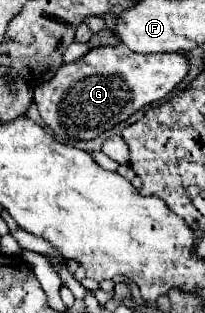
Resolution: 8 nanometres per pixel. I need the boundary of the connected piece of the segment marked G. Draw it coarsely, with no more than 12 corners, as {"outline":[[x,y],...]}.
{"outline":[[123,43],[61,65],[33,99],[55,137],[89,141],[167,97],[183,53]]}

